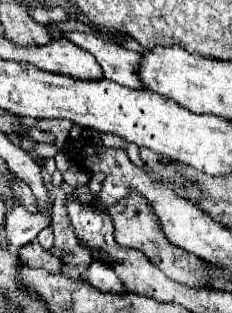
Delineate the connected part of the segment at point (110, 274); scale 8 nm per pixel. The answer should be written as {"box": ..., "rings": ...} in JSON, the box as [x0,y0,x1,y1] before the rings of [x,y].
{"box":[88,260,128,294],"rings":[[[92,260],[88,266],[88,282],[106,294],[128,294],[128,288],[116,278],[116,272],[98,260]]]}

